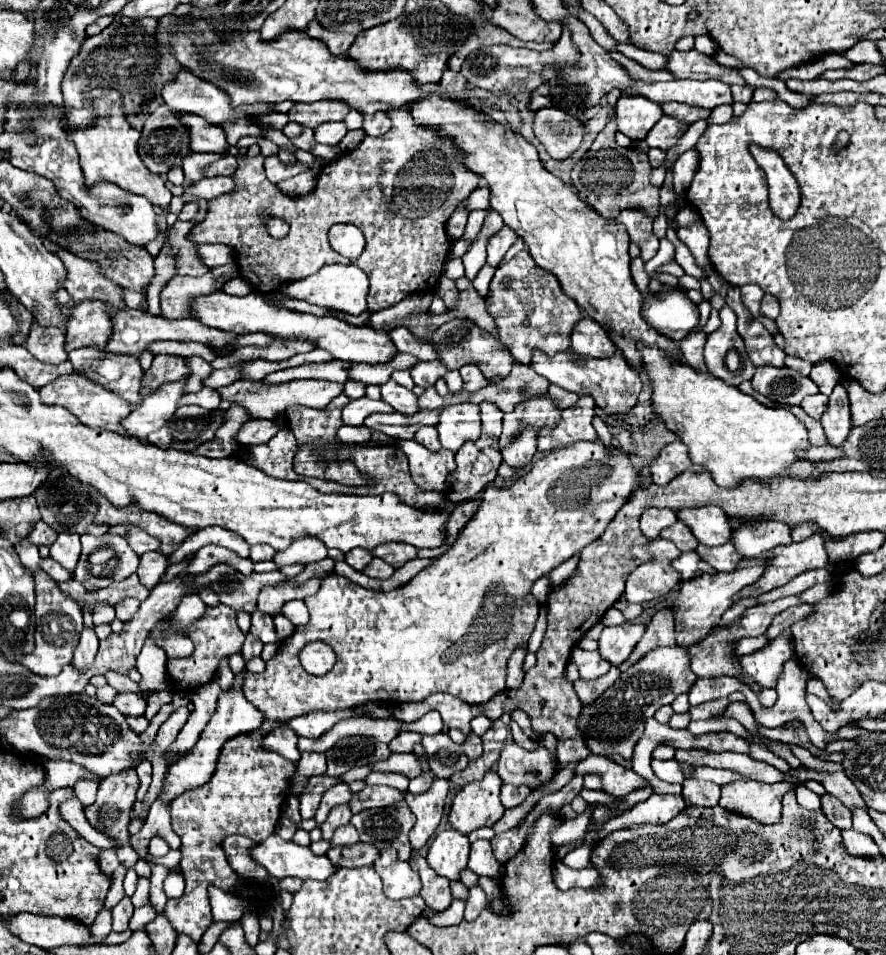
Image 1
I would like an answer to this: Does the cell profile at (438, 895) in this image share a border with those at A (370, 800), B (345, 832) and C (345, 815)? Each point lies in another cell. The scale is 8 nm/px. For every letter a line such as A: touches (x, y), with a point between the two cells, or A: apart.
A: apart
B: apart
C: apart

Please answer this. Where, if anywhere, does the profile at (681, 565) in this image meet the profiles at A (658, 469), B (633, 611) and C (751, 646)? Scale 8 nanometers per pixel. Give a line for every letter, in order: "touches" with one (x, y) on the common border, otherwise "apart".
A: apart
B: apart
C: apart

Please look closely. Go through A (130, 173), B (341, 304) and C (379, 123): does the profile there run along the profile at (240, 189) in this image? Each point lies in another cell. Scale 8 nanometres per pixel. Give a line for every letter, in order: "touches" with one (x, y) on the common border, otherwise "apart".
A: apart
B: touches (368, 279)
C: touches (386, 132)

